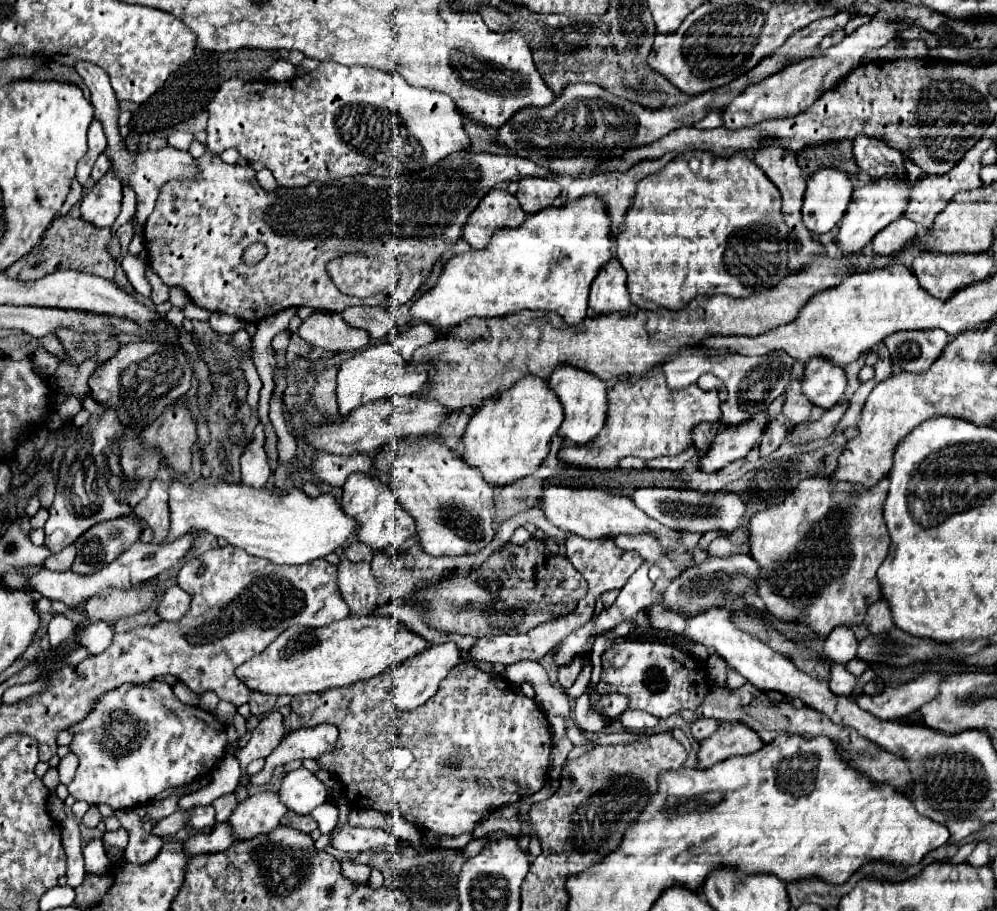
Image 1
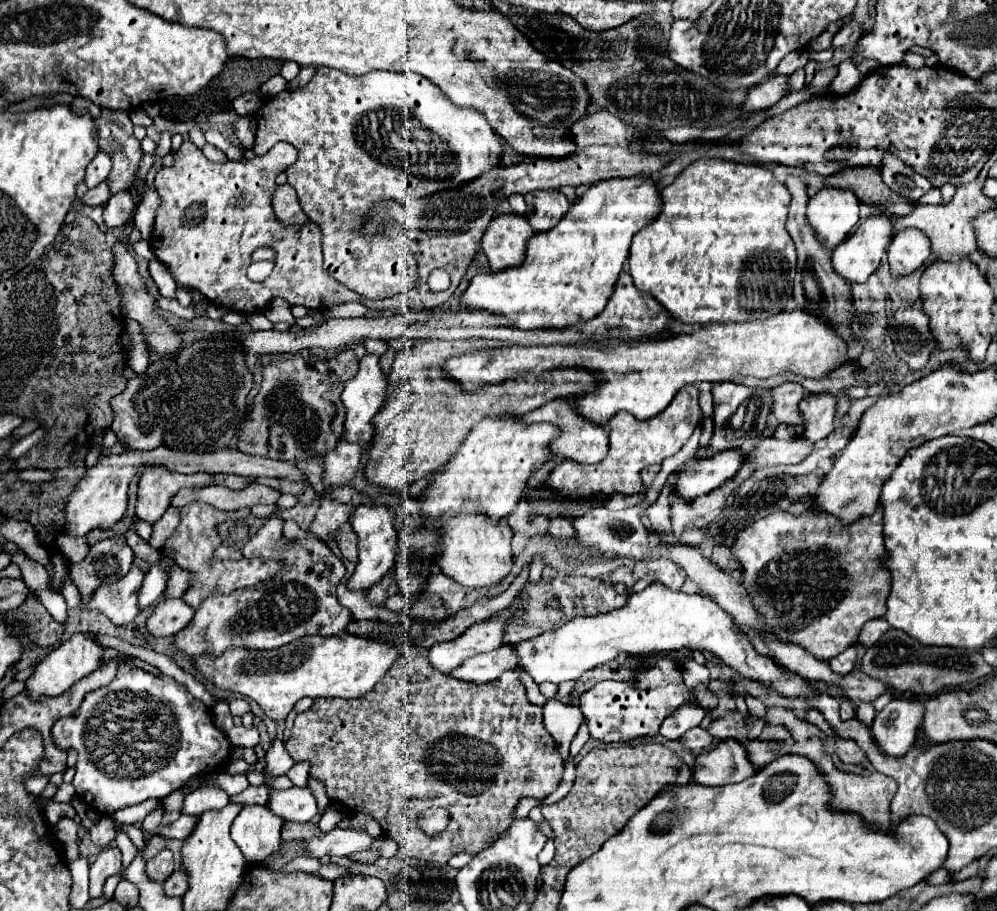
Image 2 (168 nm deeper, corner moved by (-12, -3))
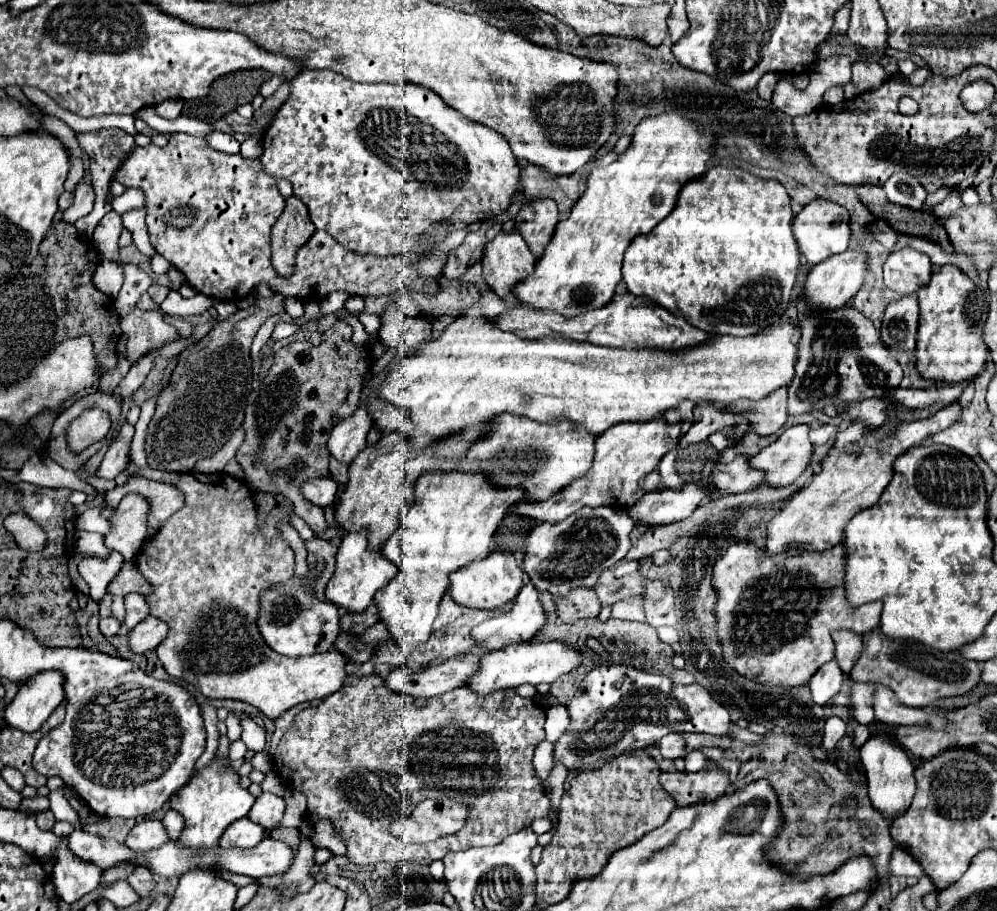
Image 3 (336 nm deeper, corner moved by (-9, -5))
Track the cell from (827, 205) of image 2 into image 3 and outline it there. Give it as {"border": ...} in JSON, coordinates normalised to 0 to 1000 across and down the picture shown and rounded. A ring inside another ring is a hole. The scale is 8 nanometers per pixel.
{"border":[[[816,218],[796,238],[796,262],[800,265],[802,276],[804,276],[810,291],[820,291],[822,286],[830,284],[832,280],[849,276],[851,265],[853,265],[853,234],[851,234],[851,229],[837,223],[837,221]]]}

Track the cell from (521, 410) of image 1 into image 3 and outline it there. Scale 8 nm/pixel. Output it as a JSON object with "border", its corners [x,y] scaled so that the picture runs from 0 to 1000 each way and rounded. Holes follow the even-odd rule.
{"border":[[[445,517],[425,519],[417,528],[417,548],[411,559],[401,563],[397,583],[383,598],[383,607],[399,622],[395,636],[379,651],[381,679],[389,686],[403,715],[431,699],[439,662],[449,649],[449,629],[491,607],[493,589],[508,561],[526,546],[524,535],[504,535],[491,528],[489,519]]]}

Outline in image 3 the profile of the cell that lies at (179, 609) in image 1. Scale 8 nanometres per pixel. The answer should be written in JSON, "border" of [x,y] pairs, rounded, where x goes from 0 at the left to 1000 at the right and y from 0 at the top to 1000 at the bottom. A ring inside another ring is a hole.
{"border":[[[146,677],[130,693],[130,712],[136,717],[156,712],[164,704],[164,697],[169,697],[169,684],[156,677]]]}

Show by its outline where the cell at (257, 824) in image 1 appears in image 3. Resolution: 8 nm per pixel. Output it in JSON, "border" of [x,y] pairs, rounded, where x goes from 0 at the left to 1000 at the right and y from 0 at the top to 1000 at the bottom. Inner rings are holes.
{"border":[[[243,897],[241,901],[235,901],[221,921],[221,930],[225,932],[253,932],[265,921],[265,912],[261,906],[257,906],[251,897]]]}

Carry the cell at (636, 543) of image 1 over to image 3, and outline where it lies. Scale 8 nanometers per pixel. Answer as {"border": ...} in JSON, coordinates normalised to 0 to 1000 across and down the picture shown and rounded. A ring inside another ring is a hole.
{"border":[[[584,557],[562,574],[538,576],[526,596],[526,607],[528,607],[526,627],[532,631],[540,649],[552,649],[554,653],[566,653],[570,651],[570,647],[576,647],[576,644],[596,644],[600,631],[610,622],[614,622],[618,616],[626,614],[628,607],[632,605],[634,600],[632,585],[636,576],[638,574],[628,563],[628,559],[614,559],[614,557],[596,557],[596,559]]]}

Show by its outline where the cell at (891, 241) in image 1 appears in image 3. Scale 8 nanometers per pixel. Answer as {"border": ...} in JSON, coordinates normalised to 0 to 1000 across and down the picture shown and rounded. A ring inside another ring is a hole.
{"border":[[[915,271],[895,276],[887,289],[887,311],[891,317],[903,324],[913,324],[923,313],[931,311],[933,300],[933,284]]]}

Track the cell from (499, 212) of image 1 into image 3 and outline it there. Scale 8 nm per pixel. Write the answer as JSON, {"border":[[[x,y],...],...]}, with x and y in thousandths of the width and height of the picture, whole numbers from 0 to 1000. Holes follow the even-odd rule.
{"border":[[[518,251],[502,254],[485,273],[485,308],[510,335],[516,335],[518,328],[514,326],[514,313],[530,304],[530,300],[536,295],[536,289],[538,280],[530,273],[528,265],[522,256],[518,256]]]}

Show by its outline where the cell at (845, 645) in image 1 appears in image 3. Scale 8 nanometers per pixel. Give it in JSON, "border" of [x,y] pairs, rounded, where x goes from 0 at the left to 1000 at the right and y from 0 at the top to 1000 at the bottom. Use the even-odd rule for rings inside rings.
{"border":[[[839,723],[824,730],[824,734],[820,734],[820,739],[810,748],[814,769],[820,774],[830,774],[835,765],[843,759],[843,752],[845,752],[845,734],[839,730]]]}

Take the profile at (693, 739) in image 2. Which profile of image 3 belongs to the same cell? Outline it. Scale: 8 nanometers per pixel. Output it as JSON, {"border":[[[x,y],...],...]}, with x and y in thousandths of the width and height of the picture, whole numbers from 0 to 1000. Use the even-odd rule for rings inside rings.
{"border":[[[672,805],[672,807],[664,809],[660,813],[660,820],[664,824],[664,831],[670,831],[670,833],[684,831],[688,827],[688,816],[686,816],[686,807],[684,805]]]}

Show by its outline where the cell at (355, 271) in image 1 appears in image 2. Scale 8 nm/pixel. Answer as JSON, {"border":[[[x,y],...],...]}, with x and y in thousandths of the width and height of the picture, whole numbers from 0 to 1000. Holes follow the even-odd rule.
{"border":[[[320,74],[316,78],[316,82],[312,85],[312,89],[296,100],[282,100],[280,104],[272,106],[272,109],[266,109],[262,120],[258,122],[258,153],[256,153],[256,170],[266,170],[272,159],[276,157],[292,157],[298,166],[300,166],[300,175],[288,186],[288,201],[298,210],[300,214],[300,223],[306,232],[306,236],[318,245],[324,254],[324,282],[326,282],[326,295],[330,297],[330,302],[334,302],[340,311],[348,313],[350,317],[358,319],[360,324],[368,326],[368,328],[386,328],[386,326],[394,326],[394,324],[400,324],[408,317],[412,317],[416,311],[418,311],[418,289],[416,289],[416,282],[398,271],[394,262],[390,262],[386,256],[378,256],[378,258],[364,258],[364,247],[368,243],[368,236],[372,234],[372,229],[382,223],[382,221],[400,221],[404,225],[410,225],[418,218],[424,218],[428,214],[434,214],[434,212],[440,212],[440,210],[450,210],[452,205],[464,205],[464,201],[470,201],[472,196],[478,196],[480,192],[488,190],[492,183],[498,183],[503,172],[505,172],[505,155],[503,150],[496,146],[496,142],[488,135],[486,126],[480,124],[480,122],[474,122],[470,117],[458,117],[454,115],[446,104],[444,100],[440,100],[440,95],[436,95],[430,87],[426,87],[424,82],[420,80],[394,80],[394,78],[372,78],[368,82],[348,82],[340,76],[330,76],[330,74]]]}

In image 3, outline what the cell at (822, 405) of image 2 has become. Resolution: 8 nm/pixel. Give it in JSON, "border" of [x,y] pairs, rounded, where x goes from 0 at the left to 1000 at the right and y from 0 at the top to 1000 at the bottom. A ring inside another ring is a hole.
{"border":[[[796,467],[754,502],[754,510],[768,517],[766,530],[786,535],[798,528],[798,524],[810,513],[816,497],[816,488],[810,482],[812,473],[812,467]]]}

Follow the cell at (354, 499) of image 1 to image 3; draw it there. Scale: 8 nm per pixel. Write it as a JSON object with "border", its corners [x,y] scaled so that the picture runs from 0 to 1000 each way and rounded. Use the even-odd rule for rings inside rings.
{"border":[[[361,581],[359,585],[349,585],[345,587],[341,605],[337,609],[337,629],[327,642],[327,655],[335,664],[361,673],[371,664],[377,649],[385,644],[395,629],[397,629],[397,620],[387,609],[383,609],[383,603],[371,603],[369,581]]]}

